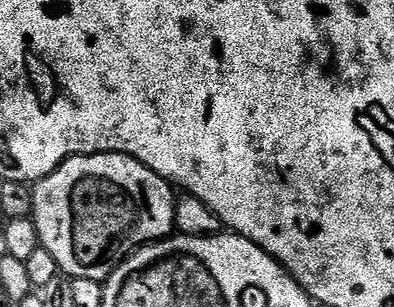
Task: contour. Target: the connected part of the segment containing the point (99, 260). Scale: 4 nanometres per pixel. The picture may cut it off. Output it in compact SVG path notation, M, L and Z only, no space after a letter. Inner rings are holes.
M86 154L67 158L56 171L32 186L32 216L41 247L54 256L69 279L103 282L133 250L149 242L162 242L176 230L174 208L177 195L171 182L125 154Z

